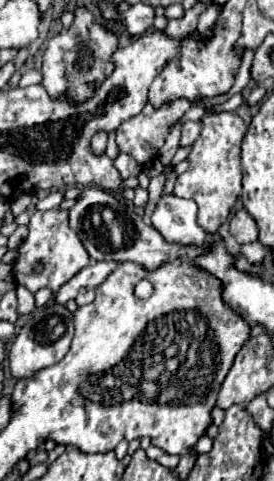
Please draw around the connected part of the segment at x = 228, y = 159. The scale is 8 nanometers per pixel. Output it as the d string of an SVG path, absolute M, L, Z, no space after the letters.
M221 112L201 118L201 134L191 146L187 156L189 168L175 182L175 196L195 200L199 206L197 224L209 234L217 234L217 230L227 222L239 194L242 190L241 143L247 132L245 122L235 112Z

